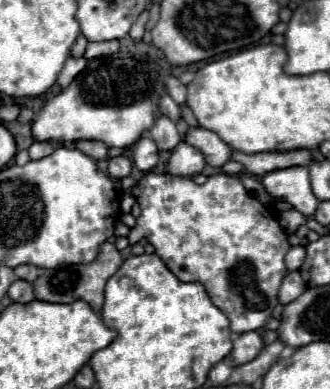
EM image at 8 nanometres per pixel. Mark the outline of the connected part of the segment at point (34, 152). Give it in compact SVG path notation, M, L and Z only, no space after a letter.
M34 142L34 144L28 148L28 152L30 152L30 158L32 158L32 160L40 160L40 158L44 158L44 156L50 156L50 154L54 152L54 146L52 146L50 142Z

